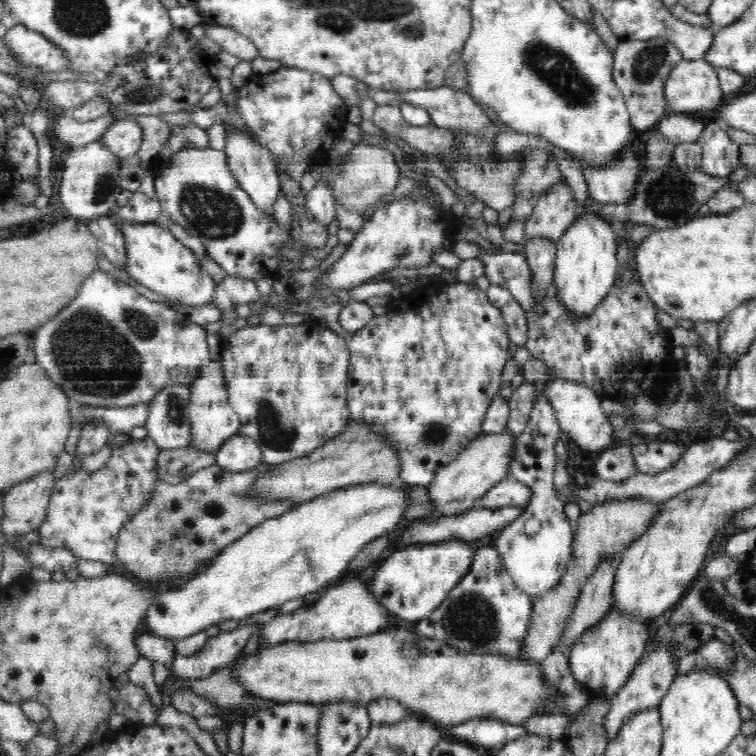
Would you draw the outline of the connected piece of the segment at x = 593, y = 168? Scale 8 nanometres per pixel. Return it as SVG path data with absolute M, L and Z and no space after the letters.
M626 152L624 156L612 159L610 163L581 165L588 182L588 196L598 200L600 204L622 204L632 201L640 180L640 168L634 152Z

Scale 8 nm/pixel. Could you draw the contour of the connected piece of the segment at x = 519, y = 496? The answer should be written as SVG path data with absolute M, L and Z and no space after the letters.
M506 478L494 485L479 499L480 508L525 507L530 502L532 489L515 478Z

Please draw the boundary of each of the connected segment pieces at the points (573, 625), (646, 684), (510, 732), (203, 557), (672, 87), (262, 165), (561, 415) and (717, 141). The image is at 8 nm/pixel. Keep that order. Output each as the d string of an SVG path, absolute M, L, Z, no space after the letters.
M618 554L616 560L602 561L601 569L590 576L582 590L580 598L566 623L565 630L561 636L560 646L565 655L568 655L574 642L578 642L579 636L609 613L611 606L611 595L615 584L615 572L617 565L622 560Z
M670 638L667 643L658 646L653 652L646 652L644 658L634 667L629 680L621 689L617 690L617 694L610 704L610 710L607 710L606 716L603 718L603 729L608 741L614 740L615 735L630 717L640 713L641 710L659 706L662 697L668 692L669 686L676 678L678 661L674 661L676 657L671 652L673 644L674 640Z
M482 719L461 722L458 726L450 727L449 732L449 738L475 747L482 745L488 749L492 746L499 748L528 734L521 724Z
M262 462L257 468L244 473L232 473L214 463L192 473L178 484L159 480L151 487L150 498L146 500L146 505L117 533L115 550L118 564L124 566L130 577L150 583L165 579L174 581L181 577L187 579L195 572L204 570L210 561L226 549L226 546L233 544L262 522L277 518L294 508L288 500L258 501L247 496L246 492L250 490L258 474L262 474L262 470L268 468L276 468L276 465Z
M682 60L670 70L664 85L669 111L688 110L684 114L698 114L692 110L720 110L724 97L717 70L704 60Z
M227 130L227 140L224 151L227 154L228 166L235 177L237 183L245 190L252 202L265 214L270 214L274 210L274 202L278 200L280 194L280 178L272 153L267 148L260 146L246 134L240 131Z
M556 377L556 379L547 381L542 385L544 396L554 409L564 437L571 438L576 446L580 446L580 450L602 452L606 449L606 444L614 442L614 428L608 424L606 414L600 407L601 395L596 394L589 386L576 381L567 381L560 377Z
M708 122L701 132L697 143L702 147L702 168L705 174L710 174L712 178L726 178L736 170L741 168L739 162L740 145L730 139L728 132L720 128L717 123Z

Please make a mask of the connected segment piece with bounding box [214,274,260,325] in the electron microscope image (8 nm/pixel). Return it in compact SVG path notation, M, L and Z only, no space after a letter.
M225 275L214 289L214 305L222 311L224 325L231 324L238 318L236 307L259 300L256 283L244 277Z

